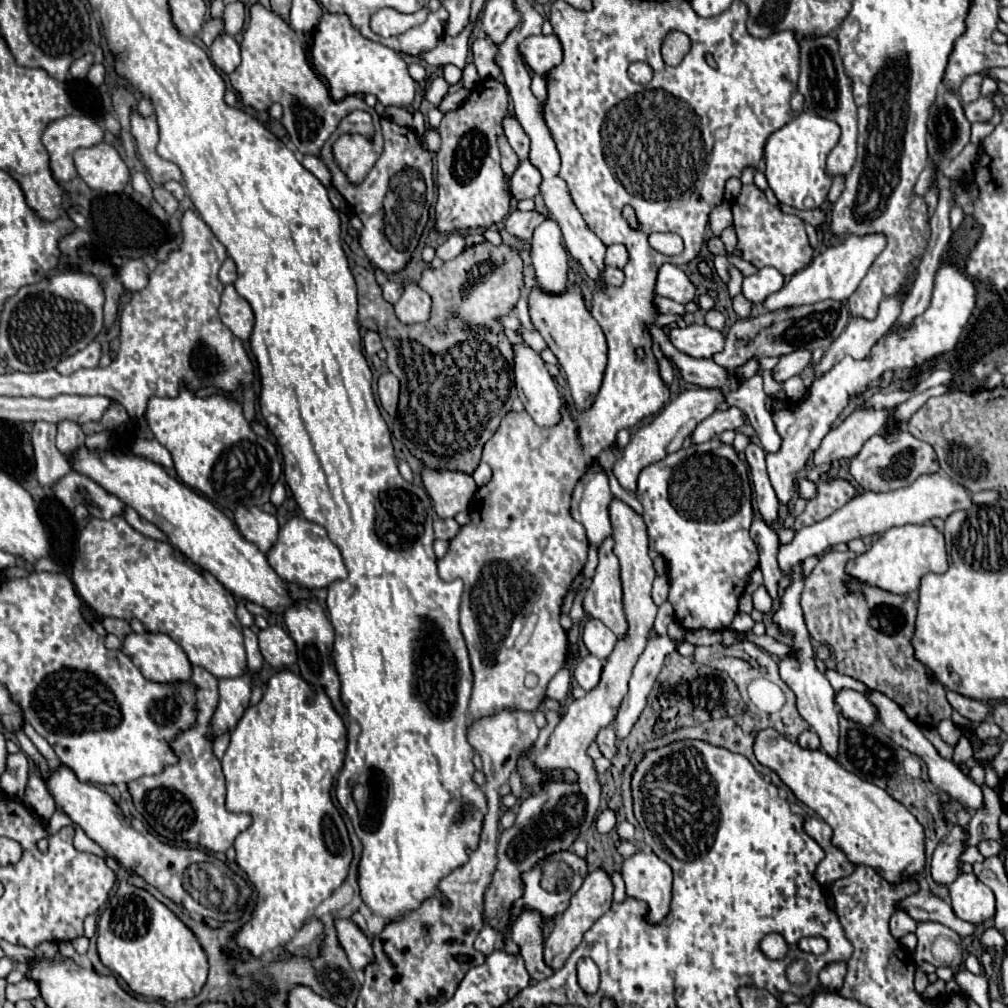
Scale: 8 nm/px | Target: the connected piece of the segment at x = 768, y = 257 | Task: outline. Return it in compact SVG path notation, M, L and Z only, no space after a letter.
M743 184L739 196L733 204L733 224L737 230L737 248L741 250L741 258L751 262L757 268L773 266L777 268L785 278L791 274L797 274L799 270L807 268L813 250L807 242L807 232L803 226L803 220L799 216L783 214L779 208L767 202L765 194L755 184Z

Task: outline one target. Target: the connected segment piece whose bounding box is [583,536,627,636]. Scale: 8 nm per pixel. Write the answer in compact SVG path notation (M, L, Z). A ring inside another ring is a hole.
M607 536L599 544L599 564L593 582L583 598L583 610L599 618L617 636L627 632L627 622L621 602L621 580L619 580L619 560L613 554L613 536Z

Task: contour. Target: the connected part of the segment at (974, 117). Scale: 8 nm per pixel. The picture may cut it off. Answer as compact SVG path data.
M995 90L993 94L989 94L989 96L979 96L975 102L971 102L971 106L963 106L963 110L965 110L965 114L967 114L967 120L969 122L987 122L987 120L991 120L991 116L993 116L993 112L995 112L995 104L993 104L993 96L995 94L1001 94L999 90Z

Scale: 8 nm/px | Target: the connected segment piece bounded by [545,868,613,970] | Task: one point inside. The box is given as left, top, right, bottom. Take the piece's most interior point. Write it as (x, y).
(594, 898)

